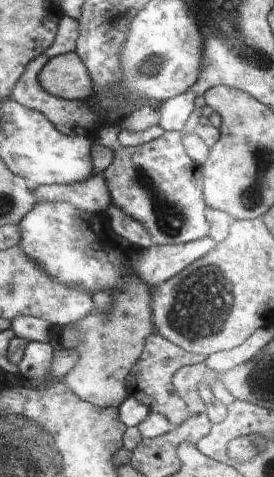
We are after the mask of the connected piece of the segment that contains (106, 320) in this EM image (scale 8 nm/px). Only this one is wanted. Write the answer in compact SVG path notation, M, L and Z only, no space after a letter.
M134 275L134 281L126 281L124 291L114 293L114 307L110 315L90 313L82 323L78 324L82 331L82 345L76 347L76 351L80 357L78 363L72 367L72 371L62 379L64 385L74 395L98 407L118 407L128 397L126 375L140 359L146 339L155 331L152 321L151 292L152 288Z

